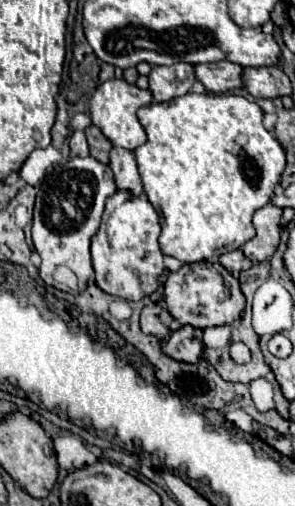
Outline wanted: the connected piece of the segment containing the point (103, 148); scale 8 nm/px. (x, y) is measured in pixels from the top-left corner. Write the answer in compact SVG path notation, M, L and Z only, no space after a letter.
M91 124L87 130L87 142L89 142L89 150L91 150L91 156L95 156L99 162L105 162L109 160L109 150L111 150L111 142L107 140L107 136L103 136L103 132L99 132L99 128L95 128L95 124Z

